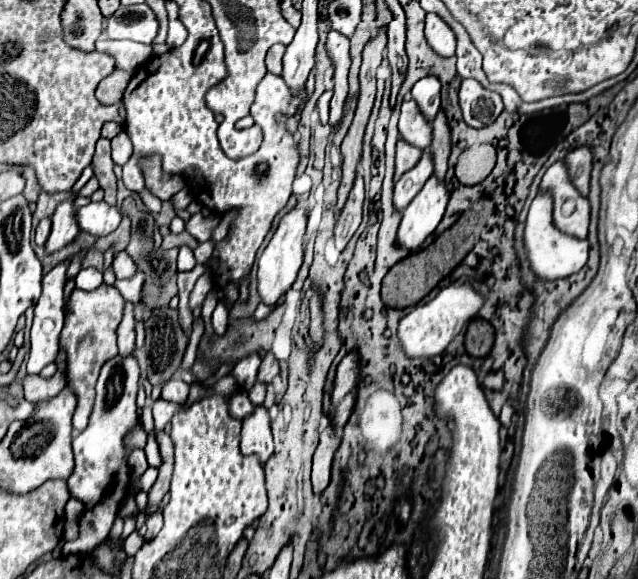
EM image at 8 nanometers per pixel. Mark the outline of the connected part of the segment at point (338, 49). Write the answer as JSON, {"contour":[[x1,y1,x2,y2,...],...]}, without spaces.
{"contour":[[334,30,328,32,326,50,334,64,334,96,330,100,330,124,332,126,340,122,344,100,348,94,348,68,350,68,348,48,350,48,350,40,346,36]]}

